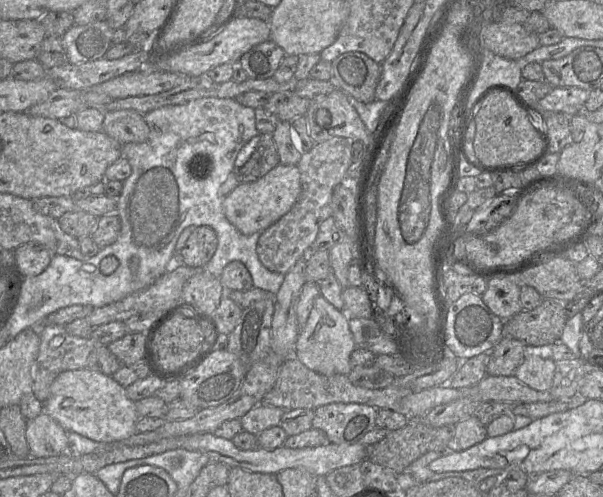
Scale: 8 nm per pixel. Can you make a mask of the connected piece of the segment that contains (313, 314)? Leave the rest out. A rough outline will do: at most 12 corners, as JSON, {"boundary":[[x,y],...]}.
{"boundary":[[319,294],[293,356],[348,375],[356,349],[344,311]]}

